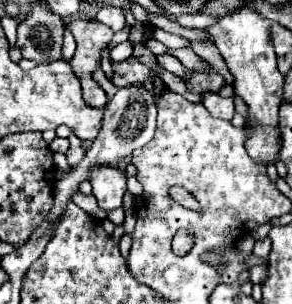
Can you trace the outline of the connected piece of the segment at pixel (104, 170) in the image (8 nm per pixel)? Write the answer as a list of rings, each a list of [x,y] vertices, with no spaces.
[[[111,165],[93,167],[89,173],[89,181],[93,185],[93,195],[103,211],[109,213],[121,207],[127,185],[125,185],[125,175],[117,167]]]

